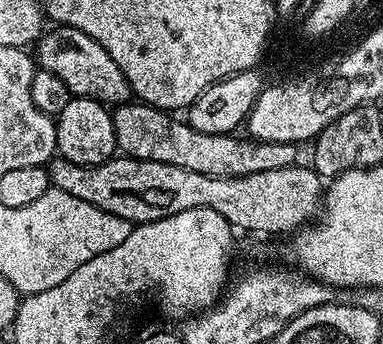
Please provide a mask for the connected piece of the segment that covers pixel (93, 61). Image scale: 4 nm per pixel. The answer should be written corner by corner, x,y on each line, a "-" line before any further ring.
68,25
49,28
40,40
35,42
35,49
34,57
39,68
54,71
54,75
58,75
75,96
89,97
105,103
123,103
133,96
126,75
118,71
118,63
114,63
114,59
106,55
104,48
82,31

